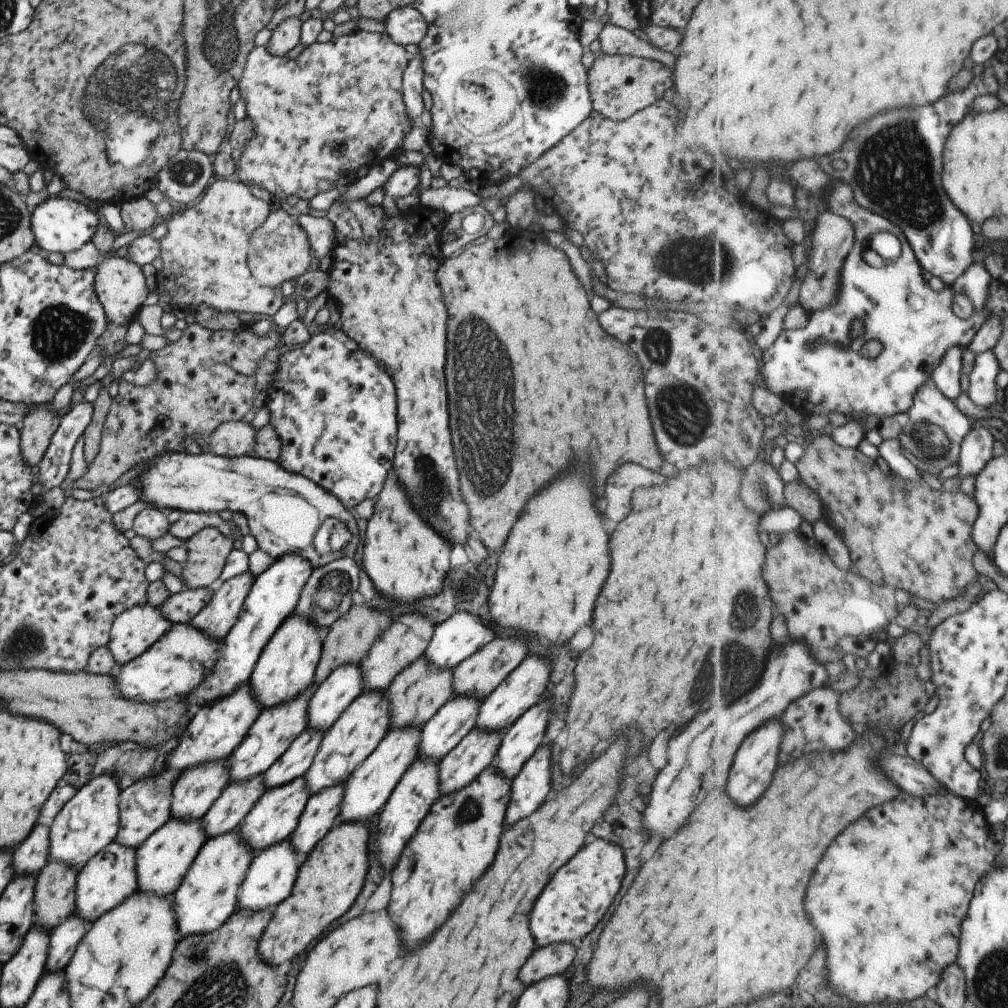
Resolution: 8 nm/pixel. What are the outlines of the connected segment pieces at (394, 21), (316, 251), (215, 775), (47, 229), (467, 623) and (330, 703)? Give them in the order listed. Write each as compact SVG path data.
M411 6L389 11L384 18L383 26L385 26L383 33L389 40L401 46L417 45L426 33L426 24L422 16Z
M297 213L295 220L305 231L308 243L313 256L313 266L332 250L335 229L326 216L310 216L304 213Z
M227 759L187 767L176 778L170 796L170 818L200 819L230 780Z
M58 195L48 196L30 212L30 231L34 243L47 252L61 252L64 255L77 250L90 241L97 225L97 216L85 204Z
M457 611L434 626L423 656L438 669L455 668L493 637L493 629L477 615Z
M345 663L334 668L310 696L306 728L325 732L361 691L359 664Z

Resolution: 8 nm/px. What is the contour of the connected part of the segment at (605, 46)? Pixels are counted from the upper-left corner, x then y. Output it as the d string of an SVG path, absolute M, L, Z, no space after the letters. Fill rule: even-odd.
M609 22L605 23L597 38L601 54L627 55L649 59L662 64L672 74L677 52L665 52L654 47L647 39L638 37L633 31L615 26Z

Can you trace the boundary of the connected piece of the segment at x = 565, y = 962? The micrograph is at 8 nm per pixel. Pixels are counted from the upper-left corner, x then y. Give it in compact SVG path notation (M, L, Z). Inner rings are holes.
M569 942L547 944L545 948L537 948L533 956L529 956L529 960L525 960L525 964L521 966L519 980L523 984L531 984L551 974L565 972L565 968L569 968L569 964L573 962L573 956L575 948Z

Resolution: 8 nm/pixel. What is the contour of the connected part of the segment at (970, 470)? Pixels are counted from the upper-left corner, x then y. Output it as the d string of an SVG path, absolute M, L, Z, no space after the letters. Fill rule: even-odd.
M975 423L961 443L957 477L977 476L995 456L993 444L995 436L987 428Z

